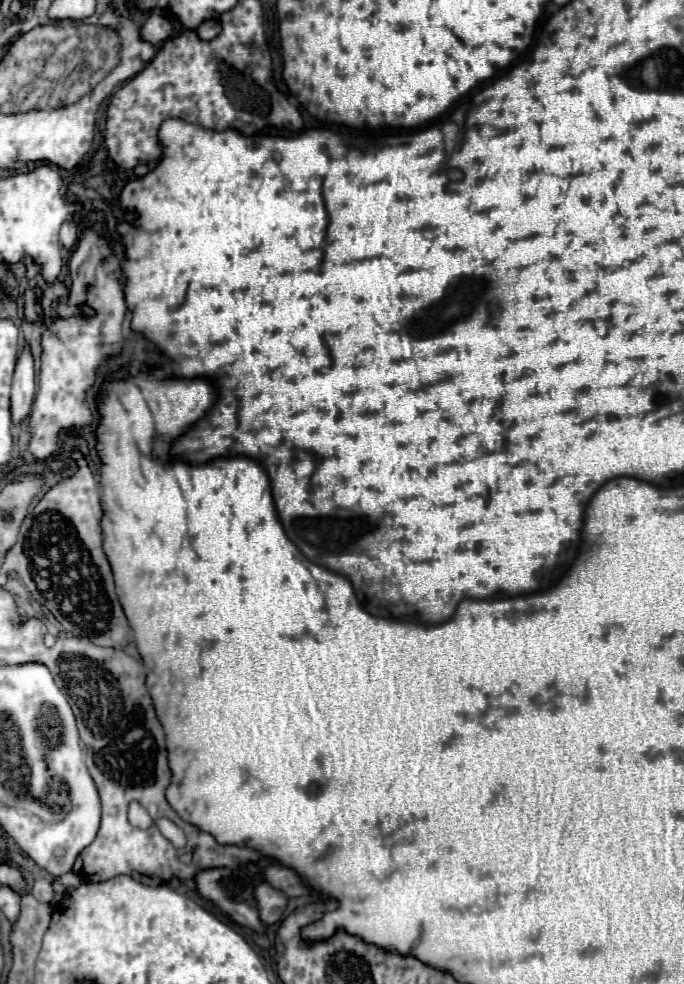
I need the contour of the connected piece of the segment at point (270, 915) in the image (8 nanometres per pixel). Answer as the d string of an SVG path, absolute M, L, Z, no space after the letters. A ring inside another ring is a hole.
M260 883L254 887L254 899L258 903L258 913L264 925L274 925L280 921L286 907L286 897L280 891L272 889L268 883Z

